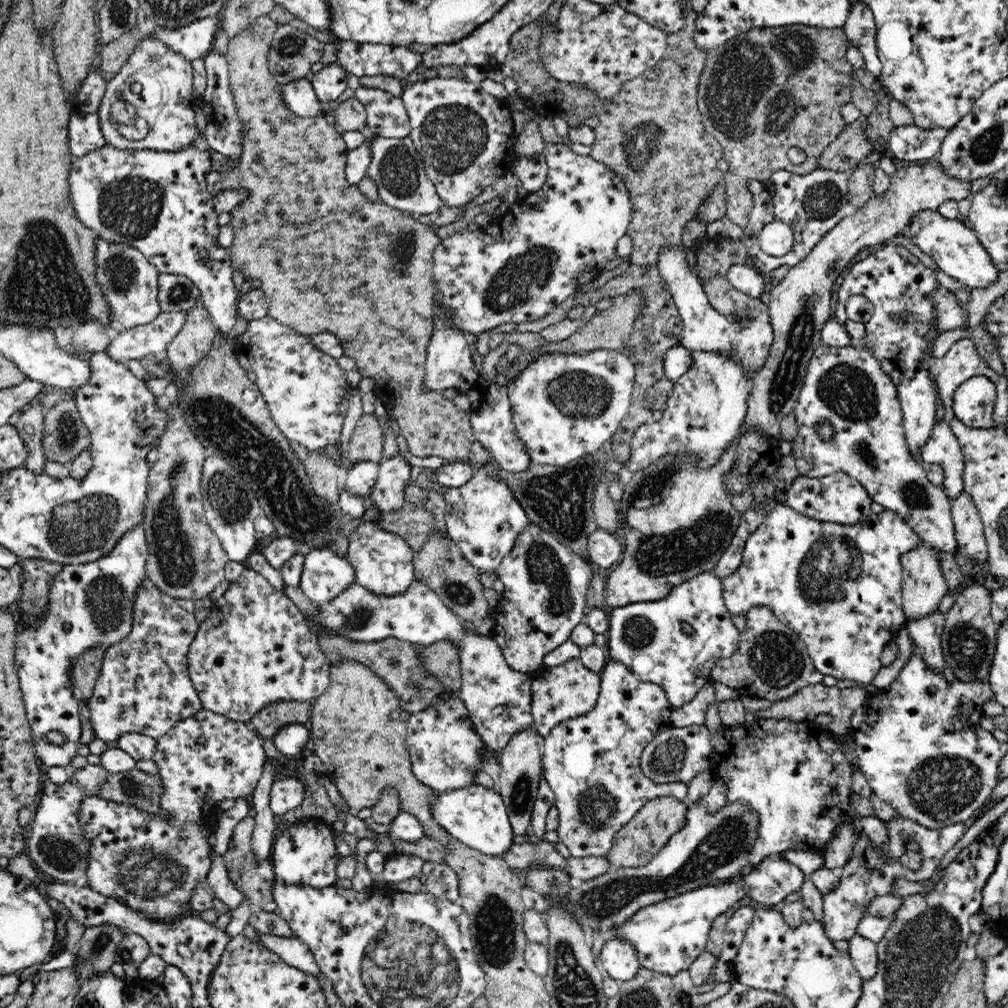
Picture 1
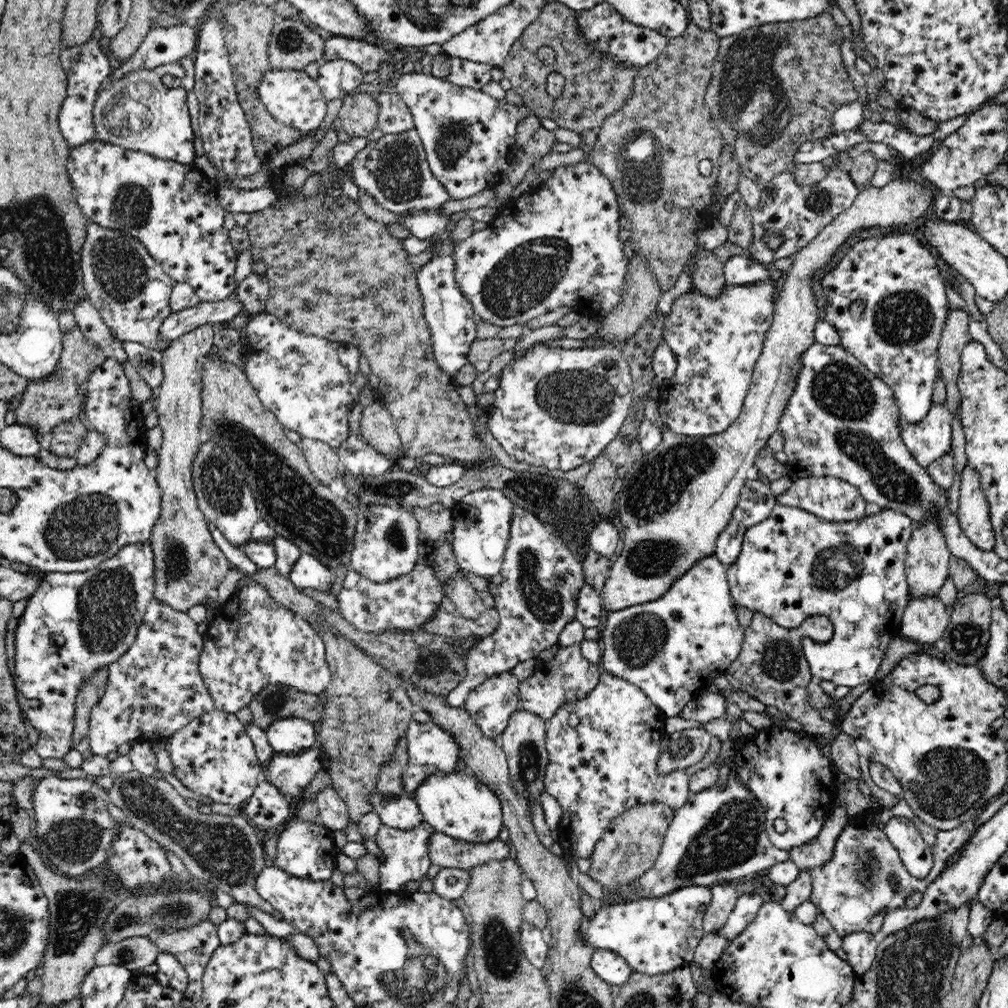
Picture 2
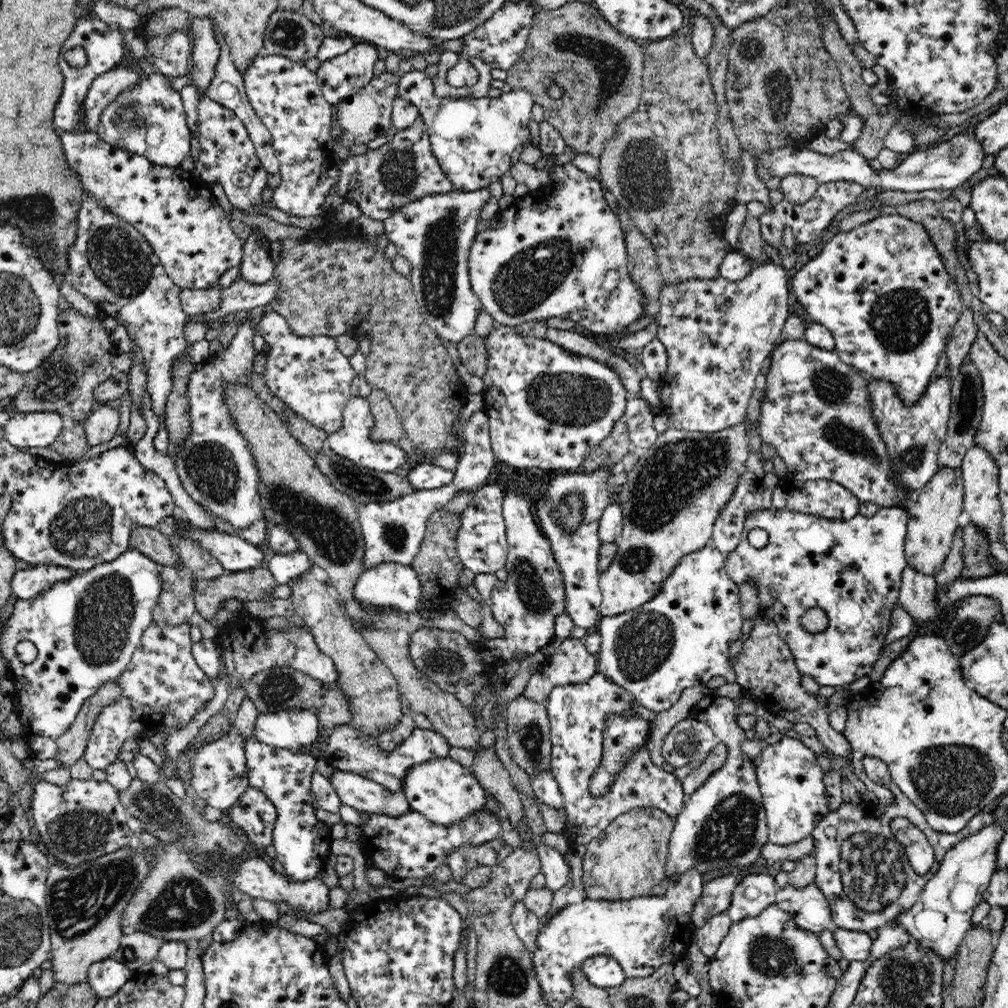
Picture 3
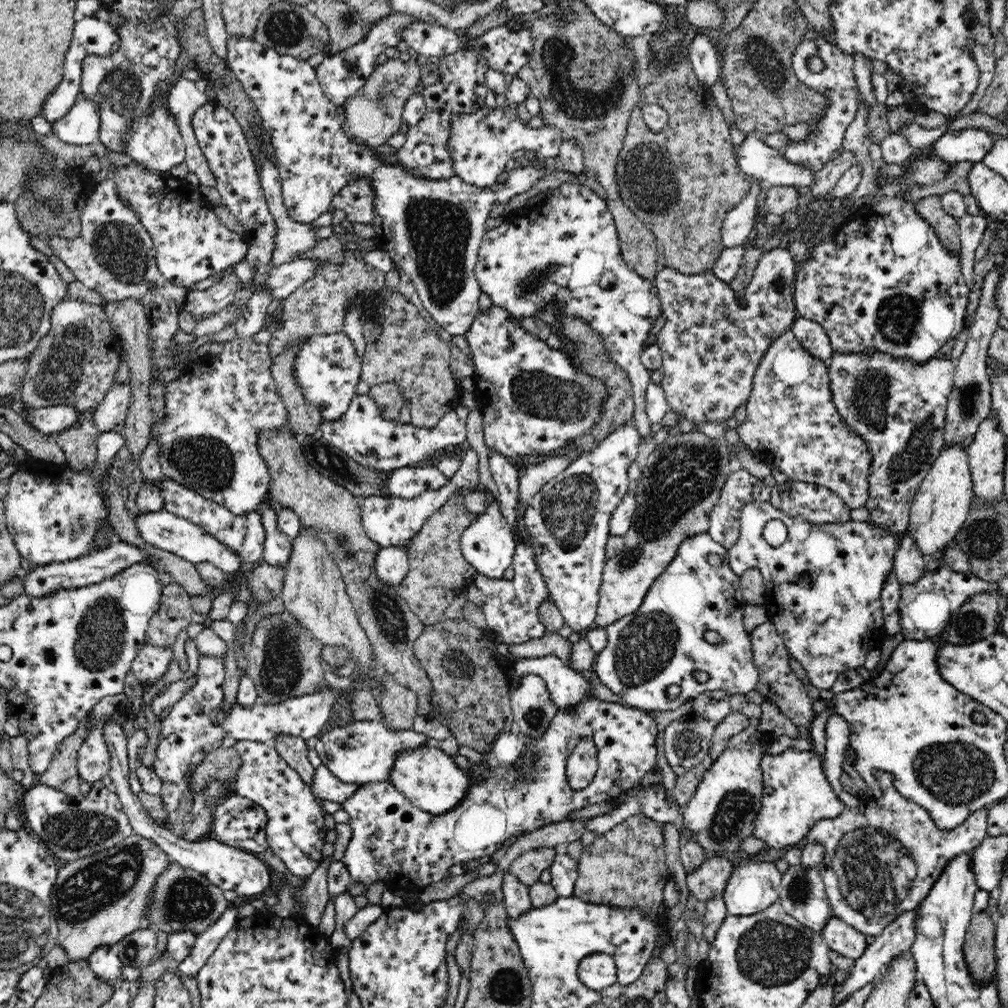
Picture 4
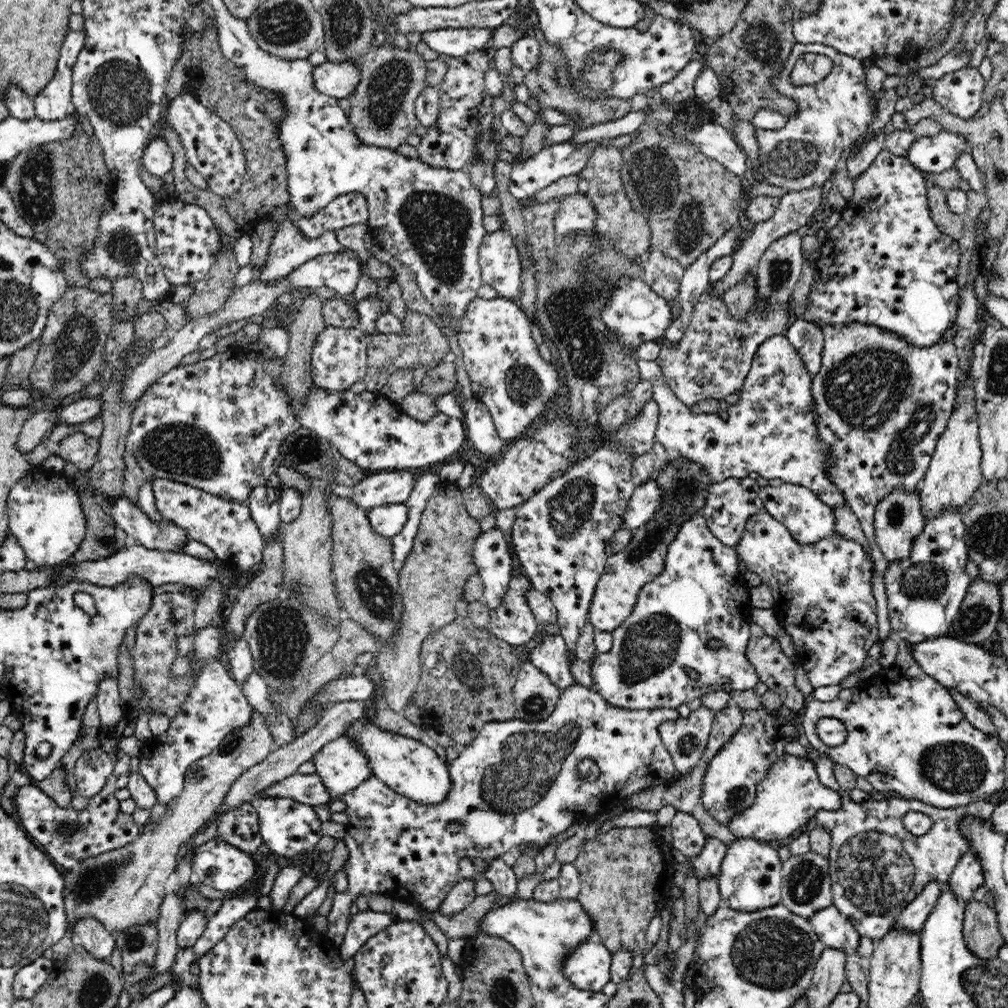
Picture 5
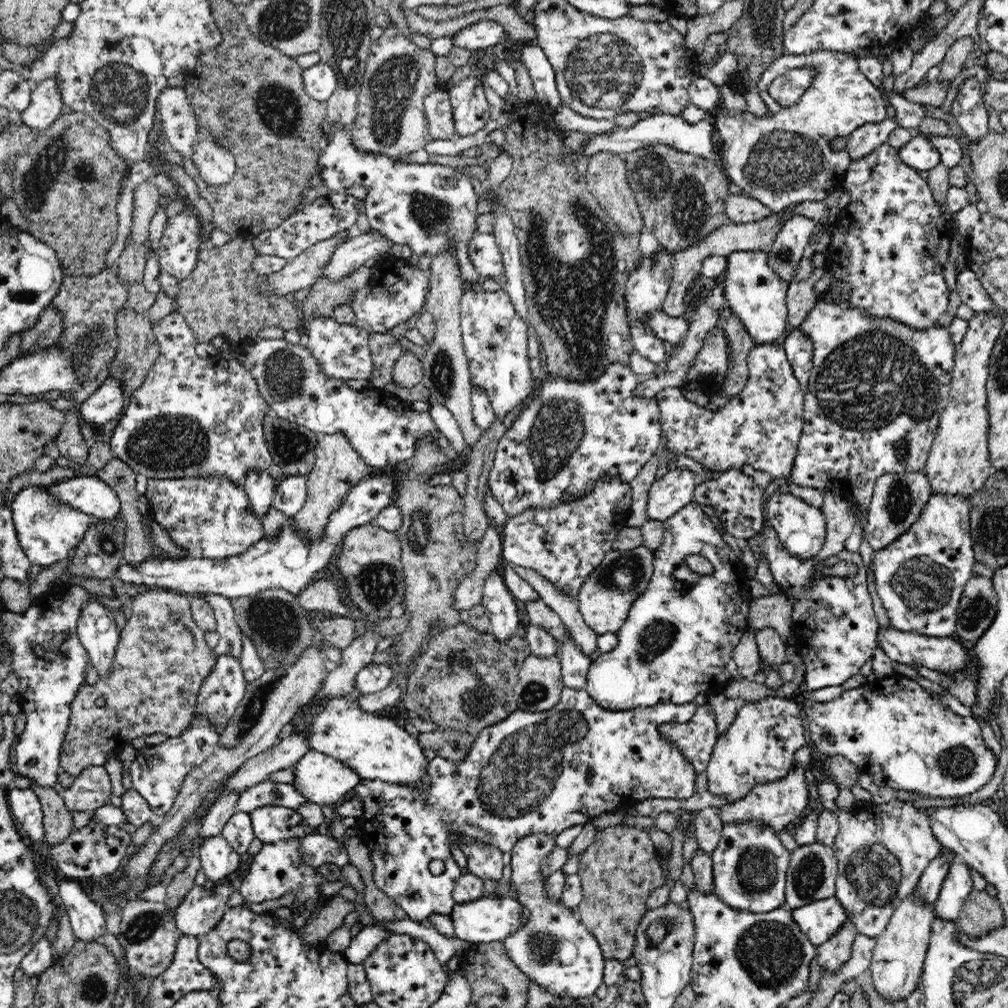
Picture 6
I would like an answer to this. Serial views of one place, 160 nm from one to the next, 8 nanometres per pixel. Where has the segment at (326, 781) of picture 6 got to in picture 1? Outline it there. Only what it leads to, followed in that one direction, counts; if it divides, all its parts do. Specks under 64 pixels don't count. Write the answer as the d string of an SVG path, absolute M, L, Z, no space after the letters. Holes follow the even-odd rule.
M457 695L450 702L440 698L434 702L438 702L437 709L426 707L405 718L405 743L412 772L420 783L437 793L466 788L474 784L474 774L485 764L482 761L485 742L474 730L466 705Z

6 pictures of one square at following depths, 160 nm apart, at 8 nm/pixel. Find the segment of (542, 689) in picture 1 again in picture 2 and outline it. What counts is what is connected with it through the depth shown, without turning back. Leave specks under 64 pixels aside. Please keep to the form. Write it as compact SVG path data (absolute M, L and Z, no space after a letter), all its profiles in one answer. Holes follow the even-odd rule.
M580 645L560 647L552 660L538 662L534 673L519 683L519 701L522 708L537 714L542 720L549 721L558 706L587 696L599 682L601 666L587 660Z

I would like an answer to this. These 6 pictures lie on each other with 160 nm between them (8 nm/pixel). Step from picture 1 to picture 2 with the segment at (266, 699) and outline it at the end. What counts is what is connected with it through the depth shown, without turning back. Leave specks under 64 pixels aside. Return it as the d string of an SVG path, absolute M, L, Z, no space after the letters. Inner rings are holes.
M262 586L242 588L218 610L218 617L209 624L204 636L205 645L198 663L216 709L238 712L267 685L286 685L322 695L333 681L320 632L302 616L276 604Z

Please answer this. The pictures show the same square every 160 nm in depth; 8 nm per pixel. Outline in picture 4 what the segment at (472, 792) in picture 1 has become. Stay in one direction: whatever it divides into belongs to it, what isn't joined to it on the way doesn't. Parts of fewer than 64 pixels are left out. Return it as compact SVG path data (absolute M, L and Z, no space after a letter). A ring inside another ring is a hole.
M422 744L414 750L400 750L394 758L388 780L406 798L430 814L444 814L452 810L468 792L468 777L458 767L450 755L446 755L438 745Z

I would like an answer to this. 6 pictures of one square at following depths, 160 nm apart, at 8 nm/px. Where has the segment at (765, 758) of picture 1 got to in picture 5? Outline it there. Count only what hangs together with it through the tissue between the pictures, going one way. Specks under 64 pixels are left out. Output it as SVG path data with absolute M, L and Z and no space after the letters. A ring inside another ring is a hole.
M782 755L767 772L766 778L757 784L754 804L728 822L728 828L736 837L760 839L770 843L784 843L790 835L799 834L812 825L812 817L820 810L838 810L840 794L834 789L824 787L818 779L814 762L808 757L796 758Z

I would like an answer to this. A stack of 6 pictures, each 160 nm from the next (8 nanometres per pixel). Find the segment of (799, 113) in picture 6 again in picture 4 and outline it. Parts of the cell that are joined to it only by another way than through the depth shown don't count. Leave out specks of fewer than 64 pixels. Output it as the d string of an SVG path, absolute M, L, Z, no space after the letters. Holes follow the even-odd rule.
M816 37L810 40L804 39L798 44L792 58L792 67L801 84L827 98L827 108L818 119L808 122L809 136L804 141L790 139L788 144L779 150L779 154L792 165L800 165L815 174L831 161L830 158L834 152L841 150L844 134L858 111L859 91L854 74L854 57L844 53L826 39ZM810 56L819 56L826 68L820 73L809 72L806 62Z

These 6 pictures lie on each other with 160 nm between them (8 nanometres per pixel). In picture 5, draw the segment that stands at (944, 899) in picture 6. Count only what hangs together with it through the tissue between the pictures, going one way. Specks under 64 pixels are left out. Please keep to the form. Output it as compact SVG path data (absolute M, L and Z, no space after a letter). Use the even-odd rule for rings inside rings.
M967 852L959 861L952 874L945 883L947 887L954 893L954 897L960 901L970 901L979 886L984 885L984 875L982 875L982 867L980 861L976 857L976 853Z

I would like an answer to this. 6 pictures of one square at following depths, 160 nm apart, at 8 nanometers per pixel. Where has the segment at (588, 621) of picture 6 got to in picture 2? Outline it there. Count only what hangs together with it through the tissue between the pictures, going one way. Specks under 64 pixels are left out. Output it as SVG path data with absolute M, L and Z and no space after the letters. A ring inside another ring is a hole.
M896 179L886 186L874 184L862 188L855 202L834 217L816 238L813 238L804 248L793 255L793 262L780 282L778 300L774 305L774 322L764 339L762 354L754 365L749 391L747 392L744 408L740 416L724 432L712 435L686 436L678 434L664 422L659 422L662 440L652 452L643 453L640 460L634 462L623 476L623 486L618 492L618 514L624 526L624 548L616 562L612 563L609 576L601 591L604 610L616 612L637 604L646 604L662 597L670 586L680 579L686 571L697 564L704 556L715 554L716 539L728 524L746 482L748 468L755 465L758 450L764 448L766 440L778 428L778 420L782 410L794 392L796 376L800 372L798 359L811 345L814 344L814 328L818 322L818 304L814 296L812 282L824 270L826 264L838 254L838 248L854 234L854 230L866 228L894 228L900 224L910 224L921 217L929 208L933 195L939 192L934 186L922 186L920 182Z

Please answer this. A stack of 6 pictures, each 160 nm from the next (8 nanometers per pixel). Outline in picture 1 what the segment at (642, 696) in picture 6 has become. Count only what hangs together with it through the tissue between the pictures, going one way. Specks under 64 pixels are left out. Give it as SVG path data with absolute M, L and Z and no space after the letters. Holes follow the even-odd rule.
M708 571L675 587L663 600L642 601L613 608L606 633L606 649L611 659L626 665L642 682L660 686L674 710L688 705L706 684L713 683L713 668L719 660L732 656L738 650L740 634L725 605L723 580L716 576L716 572Z

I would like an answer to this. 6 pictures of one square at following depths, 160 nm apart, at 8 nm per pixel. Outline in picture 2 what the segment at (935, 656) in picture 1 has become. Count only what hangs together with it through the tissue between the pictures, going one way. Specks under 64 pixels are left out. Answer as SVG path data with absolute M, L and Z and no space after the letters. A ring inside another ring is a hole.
M912 593L908 594L909 600L906 602L901 625L902 637L916 640L921 644L934 644L941 640L949 626L948 607L938 596L912 597Z

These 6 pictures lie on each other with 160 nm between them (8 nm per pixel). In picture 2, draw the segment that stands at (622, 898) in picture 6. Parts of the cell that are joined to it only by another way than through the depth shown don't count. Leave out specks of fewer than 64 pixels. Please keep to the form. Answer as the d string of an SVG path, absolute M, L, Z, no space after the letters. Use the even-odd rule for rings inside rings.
M648 803L625 810L610 821L588 861L588 874L605 892L618 892L654 866L675 810L662 803Z

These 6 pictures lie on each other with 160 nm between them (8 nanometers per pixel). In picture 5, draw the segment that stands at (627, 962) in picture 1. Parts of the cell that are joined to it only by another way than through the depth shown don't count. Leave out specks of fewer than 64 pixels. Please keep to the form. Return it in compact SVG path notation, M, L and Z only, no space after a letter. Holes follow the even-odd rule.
M597 939L582 940L562 958L562 973L570 986L600 992L611 981L612 953Z

